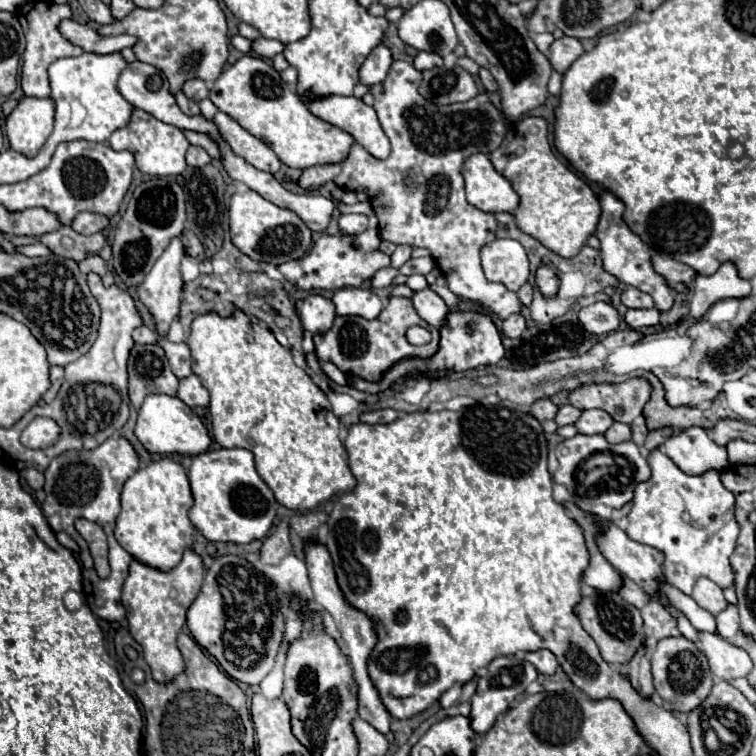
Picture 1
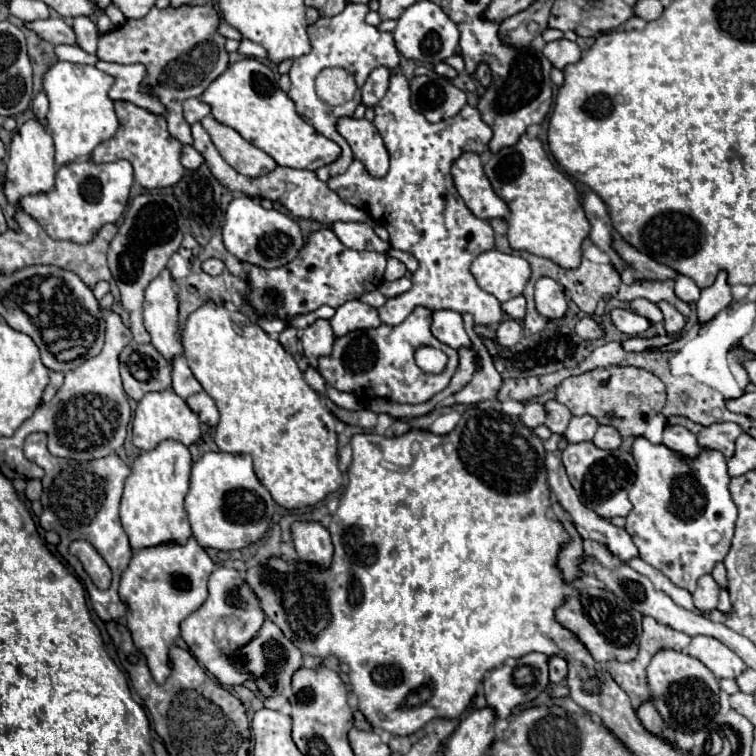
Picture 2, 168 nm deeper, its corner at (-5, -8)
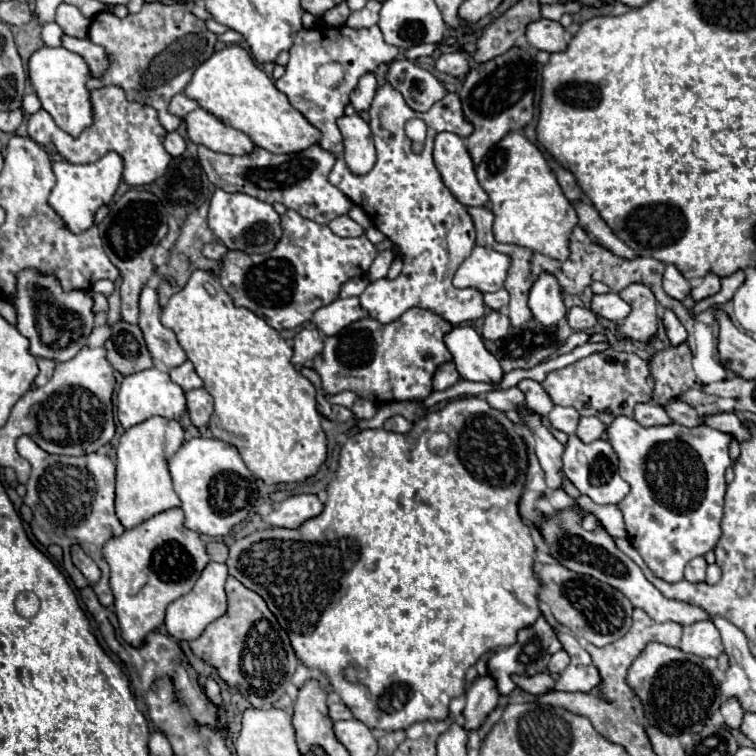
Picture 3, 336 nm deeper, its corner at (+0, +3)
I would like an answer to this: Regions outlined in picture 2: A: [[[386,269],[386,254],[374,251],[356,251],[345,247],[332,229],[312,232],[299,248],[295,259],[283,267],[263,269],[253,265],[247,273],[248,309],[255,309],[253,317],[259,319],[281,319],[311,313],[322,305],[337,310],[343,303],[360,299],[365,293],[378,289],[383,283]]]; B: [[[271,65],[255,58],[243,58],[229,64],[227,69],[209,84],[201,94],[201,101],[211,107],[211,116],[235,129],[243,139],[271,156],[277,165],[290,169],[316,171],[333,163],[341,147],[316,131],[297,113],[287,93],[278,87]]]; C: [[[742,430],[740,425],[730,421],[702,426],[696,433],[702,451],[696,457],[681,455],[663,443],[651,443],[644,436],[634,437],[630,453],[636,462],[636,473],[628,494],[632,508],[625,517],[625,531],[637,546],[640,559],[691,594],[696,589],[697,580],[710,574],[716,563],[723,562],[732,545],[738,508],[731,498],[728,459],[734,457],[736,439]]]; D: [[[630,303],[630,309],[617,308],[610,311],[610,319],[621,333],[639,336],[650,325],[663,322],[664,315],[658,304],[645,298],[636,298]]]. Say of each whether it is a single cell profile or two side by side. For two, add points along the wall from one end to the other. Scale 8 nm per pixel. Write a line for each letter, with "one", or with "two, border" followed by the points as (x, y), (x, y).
A: one
B: one
C: two, border (702, 448), (717, 448), (727, 460)
D: two, border (629, 310), (634, 310), (652, 323)

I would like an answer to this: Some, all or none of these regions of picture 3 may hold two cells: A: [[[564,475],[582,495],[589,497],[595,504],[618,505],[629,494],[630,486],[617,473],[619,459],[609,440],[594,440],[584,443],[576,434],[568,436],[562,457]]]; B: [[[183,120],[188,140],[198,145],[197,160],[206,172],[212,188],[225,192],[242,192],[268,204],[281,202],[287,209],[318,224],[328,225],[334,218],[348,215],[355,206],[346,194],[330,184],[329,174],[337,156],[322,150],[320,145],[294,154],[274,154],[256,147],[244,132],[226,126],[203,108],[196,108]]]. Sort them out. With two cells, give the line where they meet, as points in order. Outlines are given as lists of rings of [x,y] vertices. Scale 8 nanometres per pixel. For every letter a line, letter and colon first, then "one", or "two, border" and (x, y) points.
A: one
B: two, border (198, 145), (203, 144), (213, 151), (233, 155), (249, 153), (256, 147)

